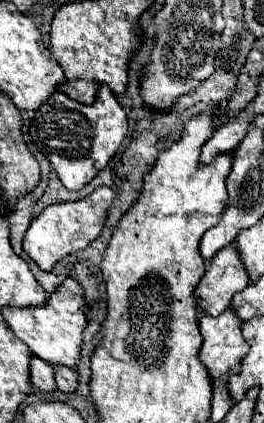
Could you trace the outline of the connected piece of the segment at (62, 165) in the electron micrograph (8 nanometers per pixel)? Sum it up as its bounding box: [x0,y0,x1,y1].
[29,84,127,190]

